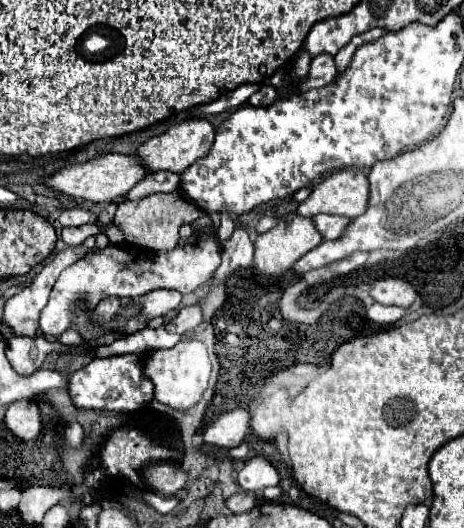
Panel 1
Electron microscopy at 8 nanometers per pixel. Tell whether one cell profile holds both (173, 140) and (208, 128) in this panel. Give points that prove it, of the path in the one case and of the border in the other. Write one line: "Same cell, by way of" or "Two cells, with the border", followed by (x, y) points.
Same cell, by way of (182, 144)

